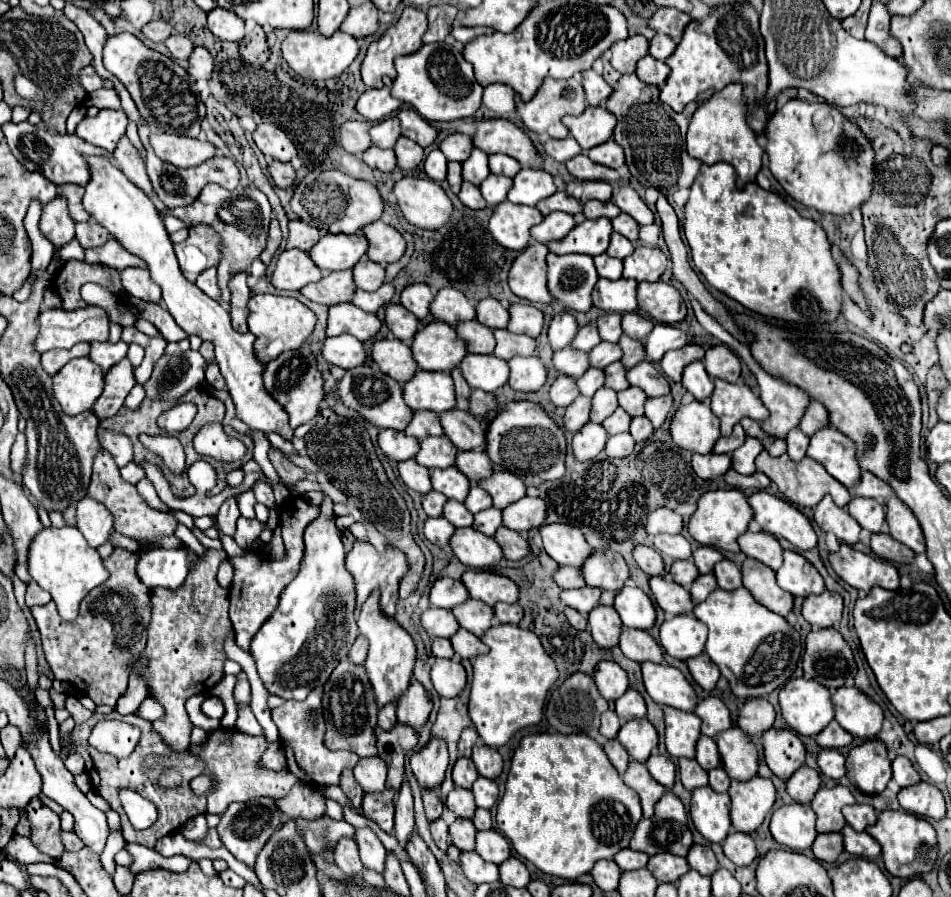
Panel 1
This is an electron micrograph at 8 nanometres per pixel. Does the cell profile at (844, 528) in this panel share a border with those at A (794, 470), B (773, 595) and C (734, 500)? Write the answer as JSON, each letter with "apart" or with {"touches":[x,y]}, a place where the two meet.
{"A":{"touches":[832,500]},"B":"apart","C":"apart"}

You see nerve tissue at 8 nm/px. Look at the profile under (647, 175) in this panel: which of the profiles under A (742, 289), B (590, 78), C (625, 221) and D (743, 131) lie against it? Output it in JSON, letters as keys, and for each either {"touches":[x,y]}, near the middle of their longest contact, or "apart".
{"A":{"touches":[696,175]},"B":{"touches":[608,97]},"C":"apart","D":{"touches":[686,135]}}

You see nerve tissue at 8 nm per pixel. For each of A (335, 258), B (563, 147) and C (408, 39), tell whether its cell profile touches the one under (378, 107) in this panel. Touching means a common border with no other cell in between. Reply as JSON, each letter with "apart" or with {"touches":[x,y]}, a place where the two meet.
{"A":"apart","B":"apart","C":{"touches":[382,83]}}

